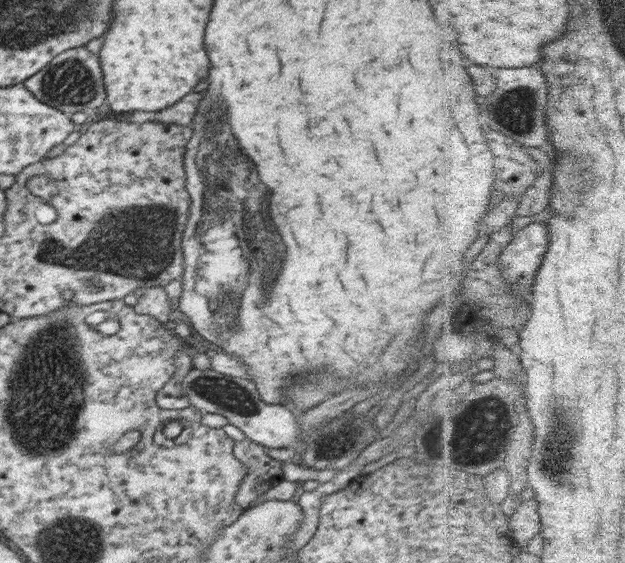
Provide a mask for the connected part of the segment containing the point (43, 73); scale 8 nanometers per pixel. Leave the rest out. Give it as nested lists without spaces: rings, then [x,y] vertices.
[[[85,46],[74,47],[60,53],[21,85],[25,86],[39,101],[45,102],[45,105],[53,106],[67,115],[77,111],[95,115],[98,107],[107,103],[99,56],[87,50]]]

